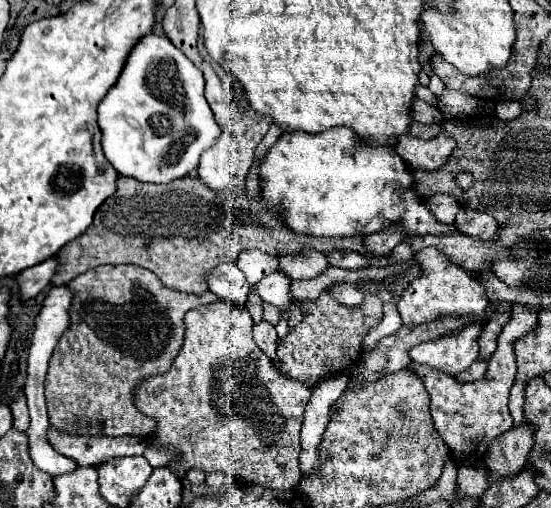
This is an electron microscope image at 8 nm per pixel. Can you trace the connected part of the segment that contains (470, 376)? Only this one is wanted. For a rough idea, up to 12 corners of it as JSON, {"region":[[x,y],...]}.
{"region":[[475,360],[471,368],[459,372],[461,382],[475,382],[487,372],[485,360]]}

